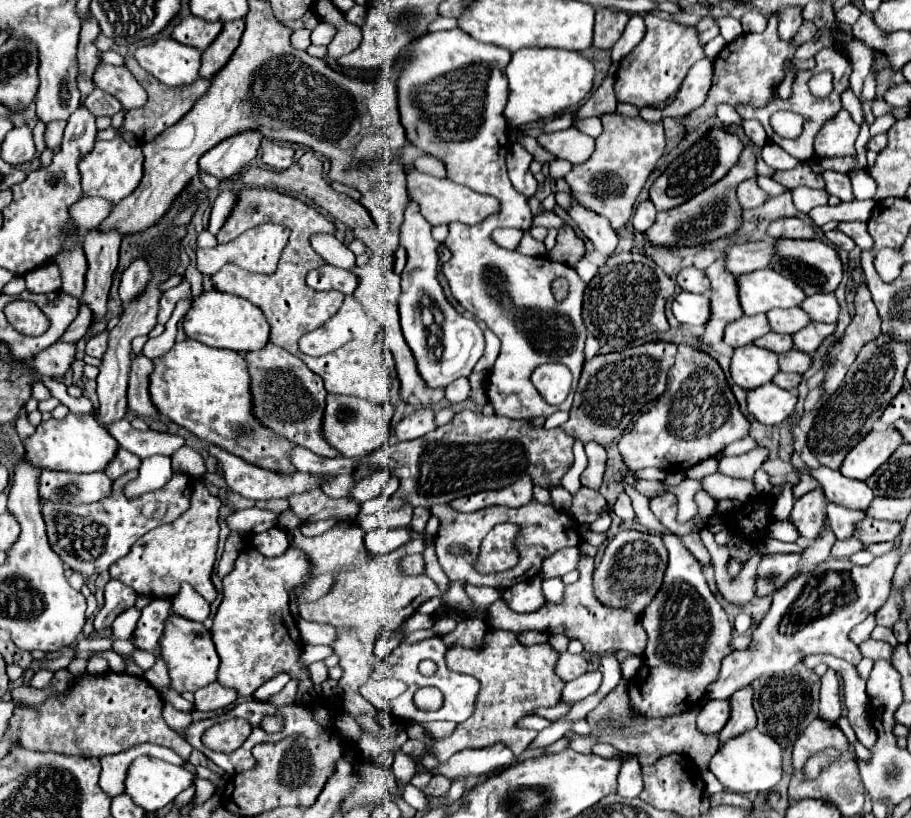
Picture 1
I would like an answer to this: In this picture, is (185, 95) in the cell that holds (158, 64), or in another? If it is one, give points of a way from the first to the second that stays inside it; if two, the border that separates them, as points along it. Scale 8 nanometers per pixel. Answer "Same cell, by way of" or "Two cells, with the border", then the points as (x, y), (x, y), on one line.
Two cells, with the border (163, 84), (170, 87), (186, 86), (193, 84), (200, 75)

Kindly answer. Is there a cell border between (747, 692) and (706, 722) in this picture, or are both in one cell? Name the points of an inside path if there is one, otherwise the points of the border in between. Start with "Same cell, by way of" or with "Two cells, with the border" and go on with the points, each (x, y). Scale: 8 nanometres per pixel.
Two cells, with the border (718, 734), (725, 727), (727, 720), (729, 720), (730, 706), (728, 703), (728, 699)

